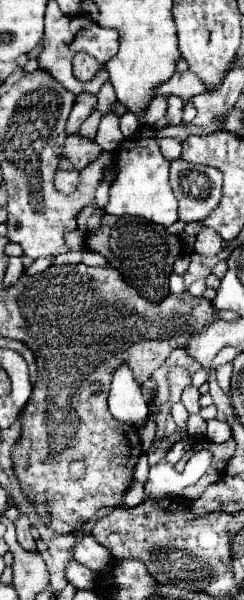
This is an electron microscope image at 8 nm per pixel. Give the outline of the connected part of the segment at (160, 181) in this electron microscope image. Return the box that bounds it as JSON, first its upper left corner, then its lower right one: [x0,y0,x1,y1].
[107,140,177,226]

